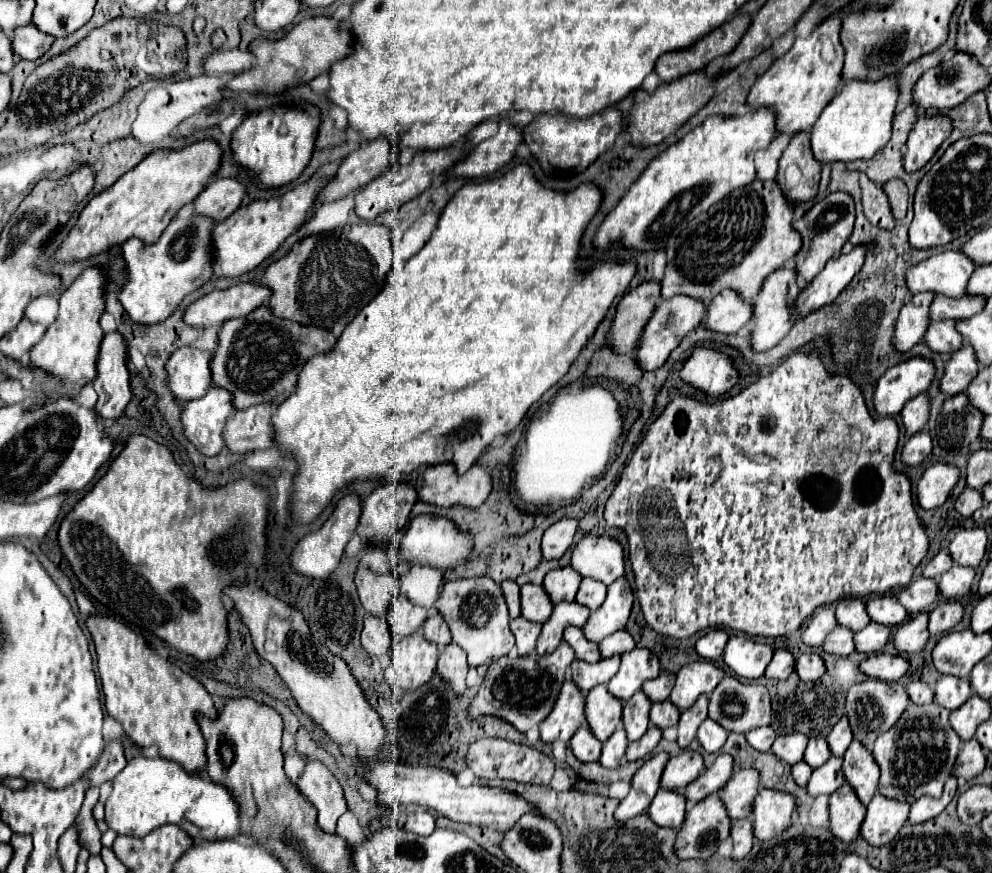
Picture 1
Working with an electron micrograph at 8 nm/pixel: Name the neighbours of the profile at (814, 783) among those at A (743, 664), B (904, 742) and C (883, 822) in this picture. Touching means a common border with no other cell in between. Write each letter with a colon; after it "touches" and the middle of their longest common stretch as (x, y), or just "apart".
A: apart
B: apart
C: apart

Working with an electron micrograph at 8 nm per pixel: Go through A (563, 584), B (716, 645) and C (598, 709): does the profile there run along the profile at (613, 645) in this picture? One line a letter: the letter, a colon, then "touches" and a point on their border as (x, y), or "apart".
A: apart
B: apart
C: apart

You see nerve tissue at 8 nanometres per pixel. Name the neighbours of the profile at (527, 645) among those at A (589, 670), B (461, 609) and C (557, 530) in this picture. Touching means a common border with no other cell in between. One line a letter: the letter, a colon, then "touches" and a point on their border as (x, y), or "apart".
A: apart
B: touches (511, 632)
C: apart

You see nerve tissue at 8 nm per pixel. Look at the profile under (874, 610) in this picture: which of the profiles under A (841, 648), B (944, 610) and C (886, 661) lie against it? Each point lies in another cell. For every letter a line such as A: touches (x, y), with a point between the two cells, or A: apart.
A: apart
B: apart
C: apart

